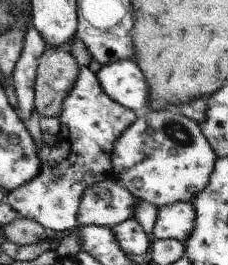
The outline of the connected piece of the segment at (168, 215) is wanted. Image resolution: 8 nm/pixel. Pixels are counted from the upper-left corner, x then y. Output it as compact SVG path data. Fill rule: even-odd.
M179 202L157 207L157 219L152 231L155 239L176 239L185 244L191 235L196 213L192 202Z

